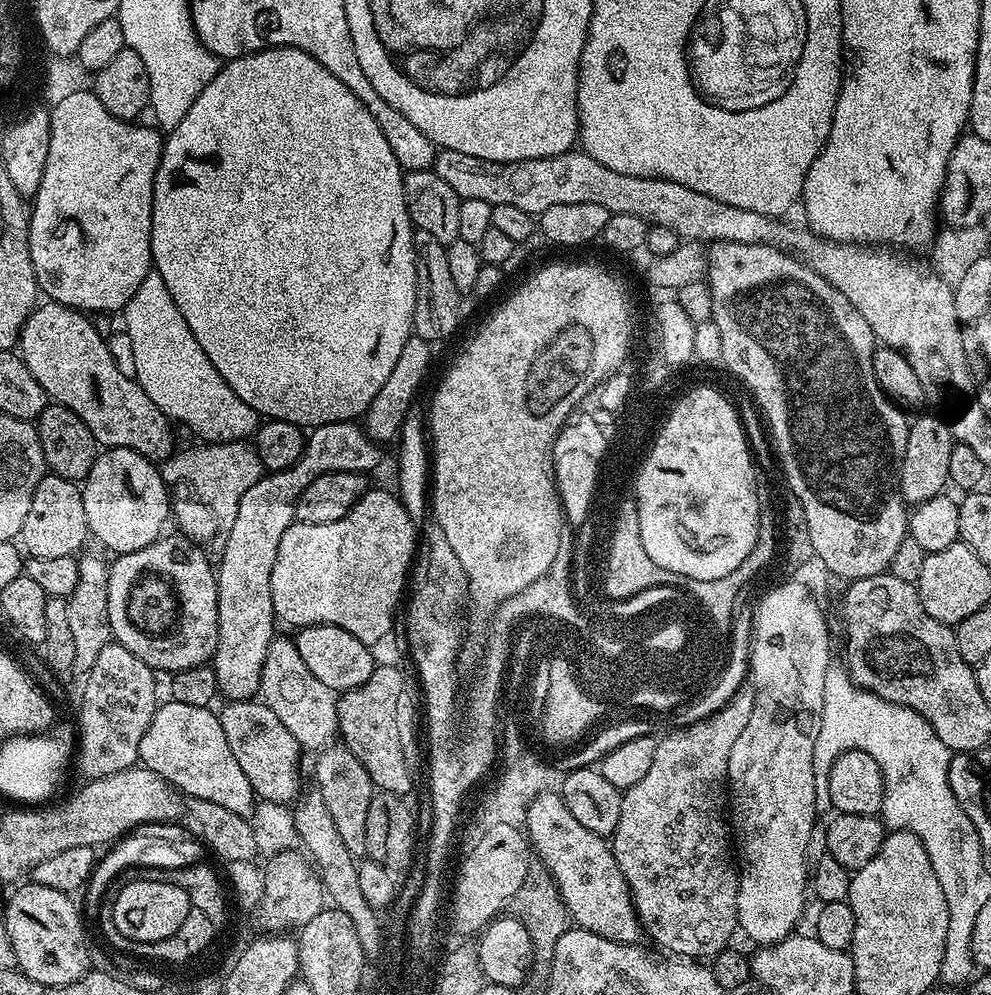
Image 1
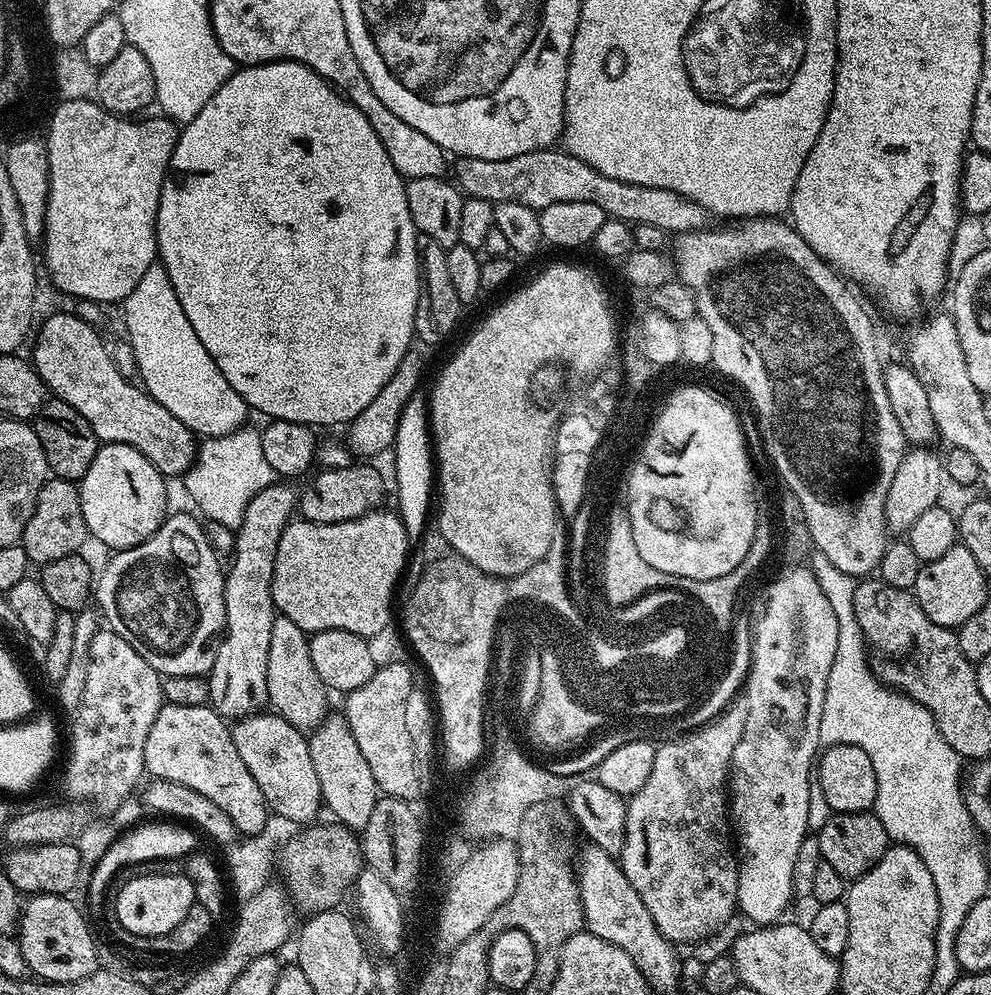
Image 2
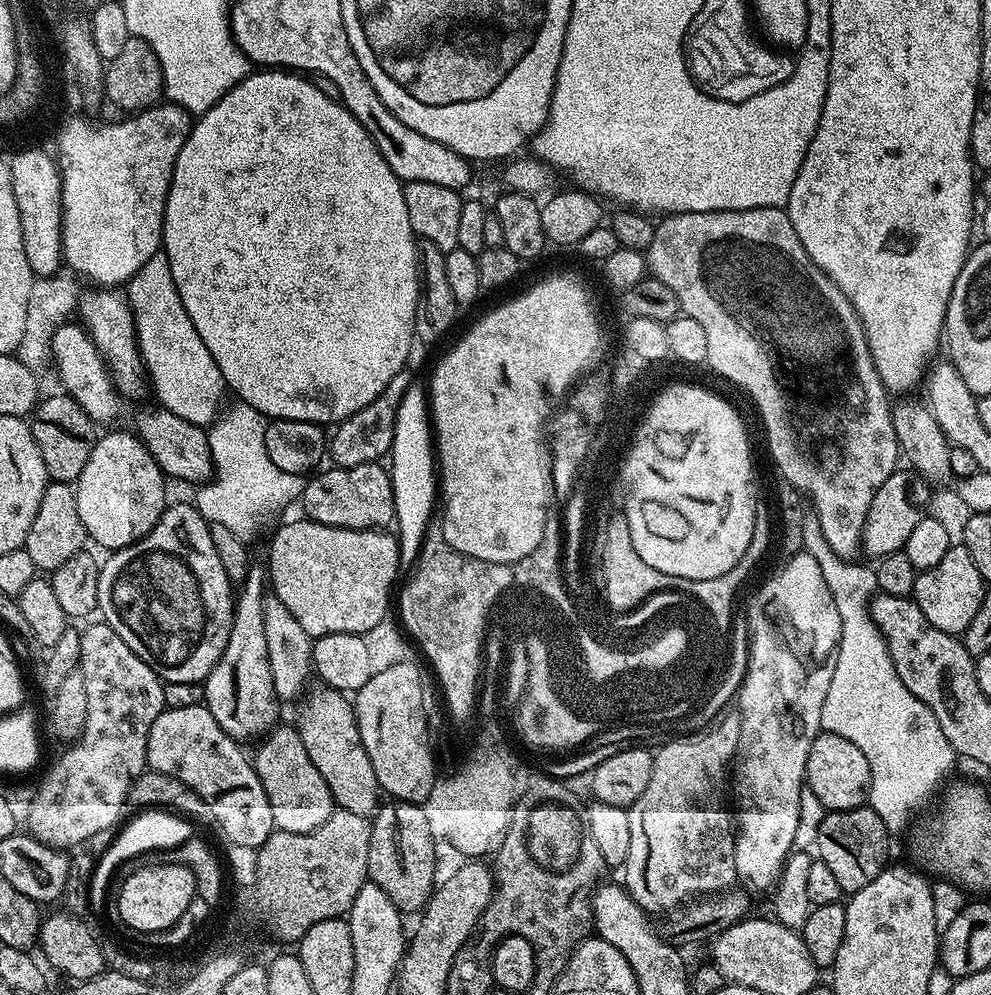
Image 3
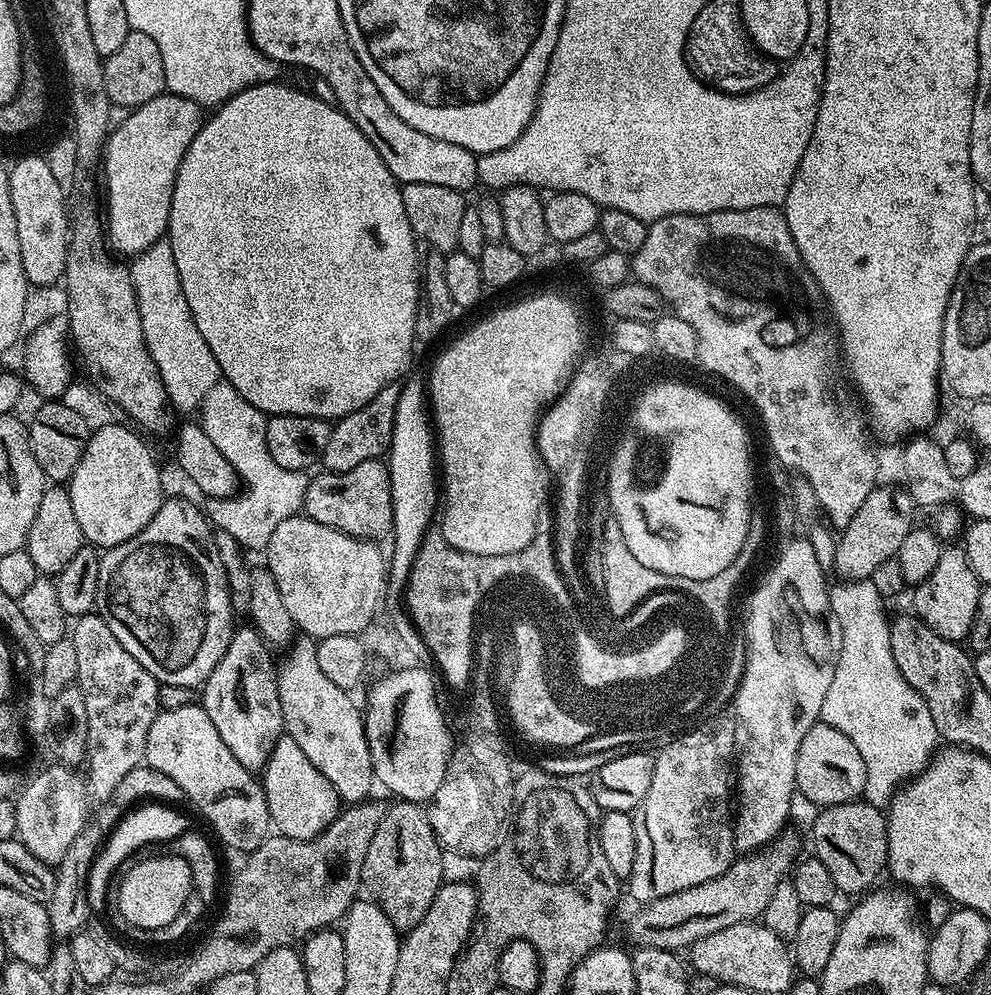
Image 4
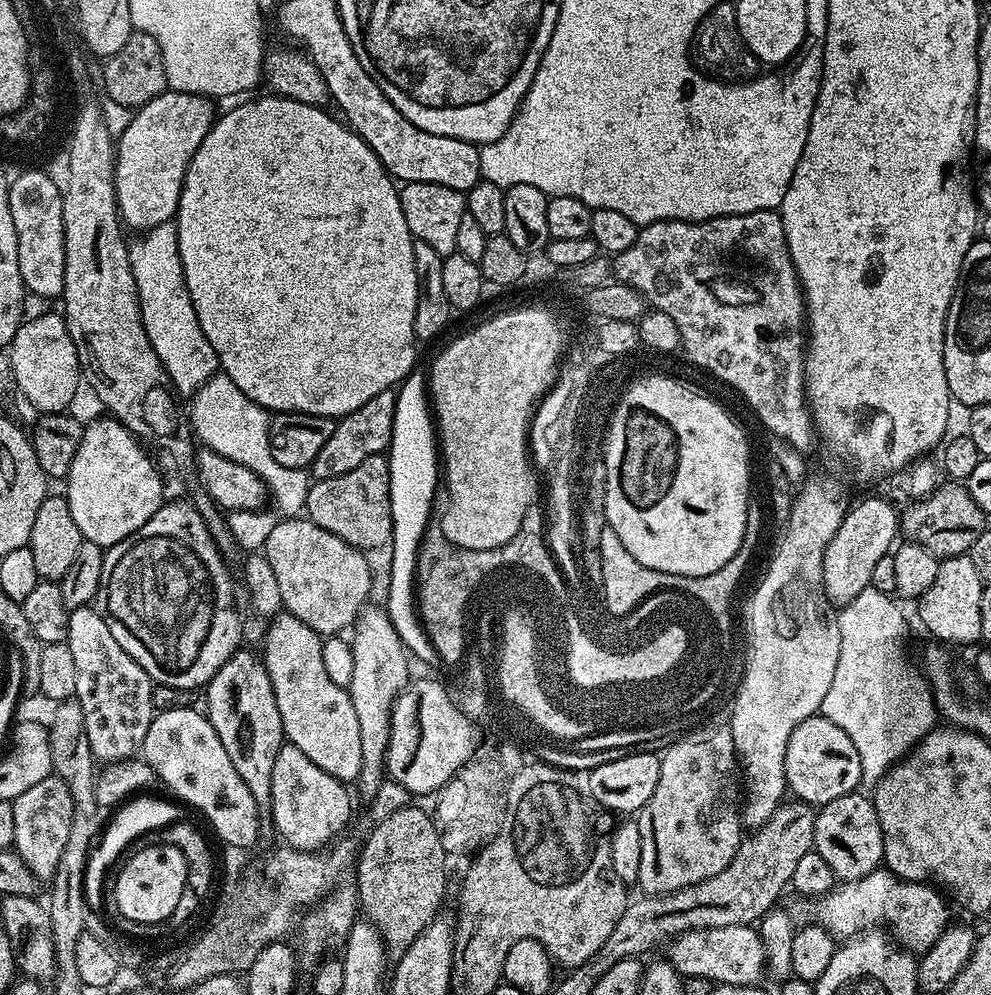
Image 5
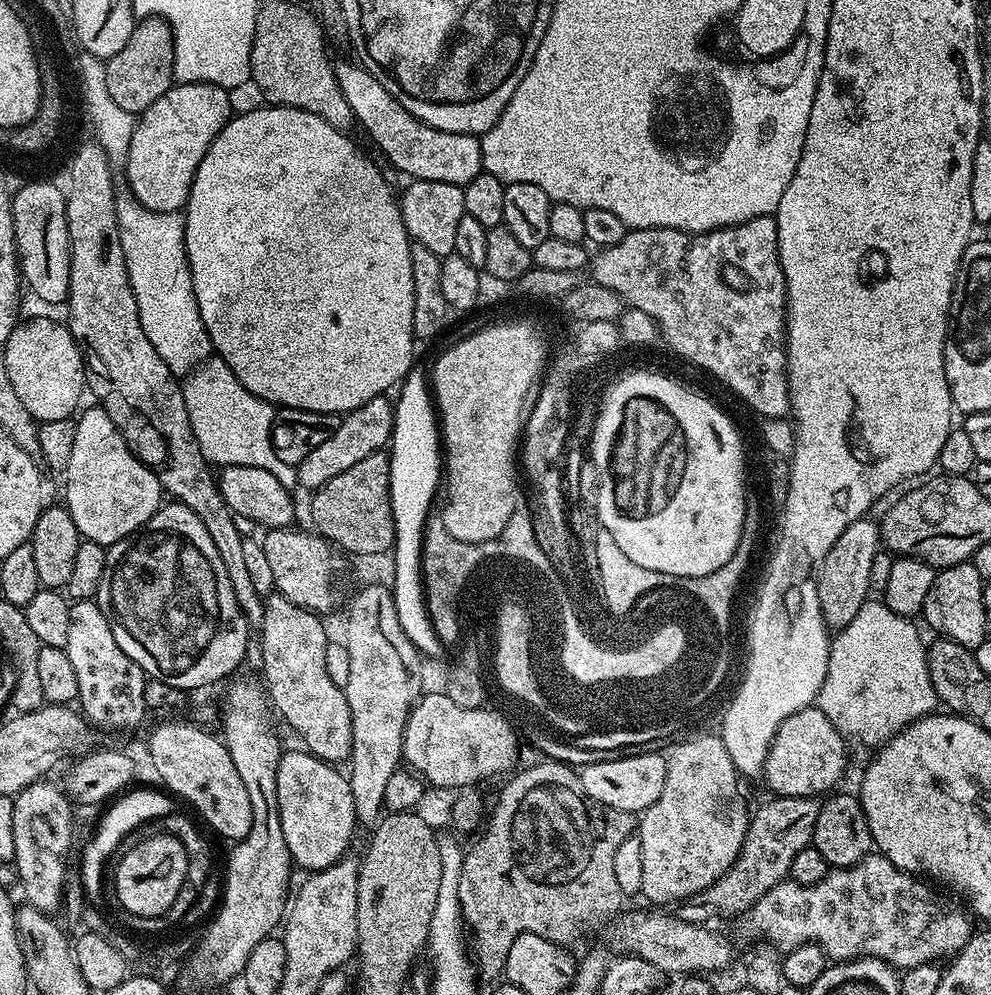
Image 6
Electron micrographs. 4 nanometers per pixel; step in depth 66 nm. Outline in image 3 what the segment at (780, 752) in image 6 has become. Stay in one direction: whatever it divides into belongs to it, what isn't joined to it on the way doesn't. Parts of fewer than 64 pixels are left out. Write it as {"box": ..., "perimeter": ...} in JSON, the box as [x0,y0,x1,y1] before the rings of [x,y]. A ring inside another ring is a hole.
{"box":[804,731,870,812],"perimeter":[[[821,731],[810,746],[804,775],[807,791],[810,796],[812,792],[821,809],[837,812],[865,807],[870,786],[870,762],[866,762],[866,754],[862,754],[854,742],[846,742],[846,738],[838,738],[838,734]]]}

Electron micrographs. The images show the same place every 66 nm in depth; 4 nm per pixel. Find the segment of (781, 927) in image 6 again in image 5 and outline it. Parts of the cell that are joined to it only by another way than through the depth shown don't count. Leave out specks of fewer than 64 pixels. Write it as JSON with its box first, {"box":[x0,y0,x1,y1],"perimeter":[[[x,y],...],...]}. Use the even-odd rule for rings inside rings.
{"box":[811,866,949,954],"perimeter":[[[881,866],[866,874],[866,878],[837,883],[835,888],[813,903],[816,905],[812,908],[811,919],[835,938],[856,936],[879,924],[896,924],[899,947],[913,954],[923,954],[949,927],[948,908],[943,899],[945,897],[931,883],[904,880]]]}

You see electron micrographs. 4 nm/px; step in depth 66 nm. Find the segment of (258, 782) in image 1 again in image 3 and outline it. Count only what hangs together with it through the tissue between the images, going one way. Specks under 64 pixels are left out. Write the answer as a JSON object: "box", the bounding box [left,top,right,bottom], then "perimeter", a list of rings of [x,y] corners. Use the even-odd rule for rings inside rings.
{"box":[254,727,334,832],"perimeter":[[[273,727],[259,741],[261,744],[256,748],[254,767],[262,782],[262,790],[266,790],[276,828],[281,832],[309,832],[330,818],[334,811],[333,796],[322,774],[311,762],[299,731],[295,727],[280,727]]]}

